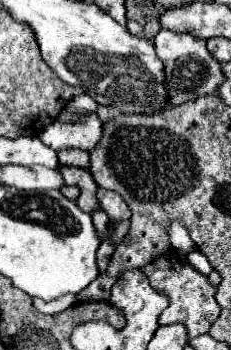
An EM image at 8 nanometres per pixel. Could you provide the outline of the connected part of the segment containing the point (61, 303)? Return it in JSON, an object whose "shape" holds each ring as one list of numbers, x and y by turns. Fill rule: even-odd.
{"shape":[[64,296,64,298,58,298,54,302,44,302,40,298,33,298,33,306,38,308,42,314,50,314,50,316,60,314,60,312,64,312,66,308,70,308,74,304,76,304,76,296]]}

